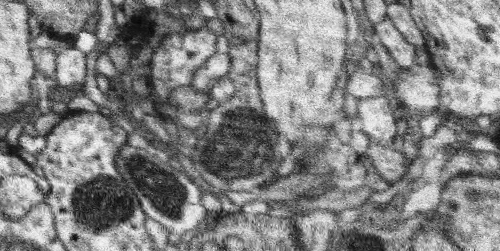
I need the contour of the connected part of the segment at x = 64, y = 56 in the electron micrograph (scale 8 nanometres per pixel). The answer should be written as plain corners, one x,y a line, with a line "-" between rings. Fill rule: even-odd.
73,45
57,52
55,64
58,86
79,87
86,81
86,54

